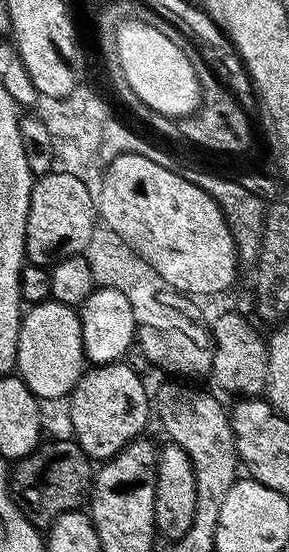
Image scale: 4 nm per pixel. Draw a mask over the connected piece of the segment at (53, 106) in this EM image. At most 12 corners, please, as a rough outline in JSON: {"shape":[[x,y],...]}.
{"shape":[[85,87],[41,97],[58,170],[96,180],[107,114]]}

